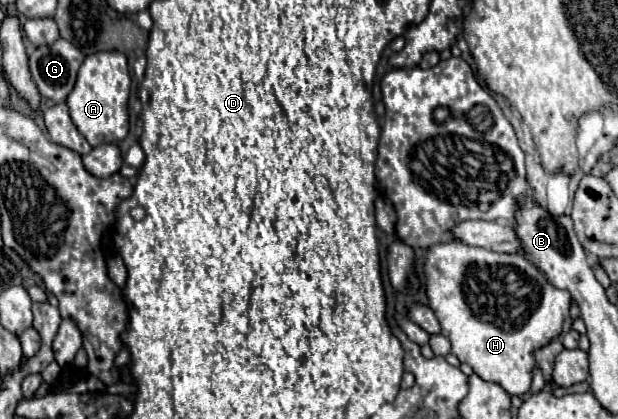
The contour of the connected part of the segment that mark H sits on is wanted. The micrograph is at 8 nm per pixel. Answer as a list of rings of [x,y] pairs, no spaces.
[[[449,241],[449,243],[437,243],[433,247],[427,249],[425,253],[425,293],[427,293],[427,303],[433,309],[433,313],[437,315],[439,323],[441,323],[441,335],[445,335],[451,341],[451,353],[461,361],[467,363],[479,377],[483,377],[485,381],[495,381],[501,383],[501,387],[509,393],[509,395],[525,395],[529,391],[531,385],[531,375],[533,375],[533,367],[537,365],[533,359],[533,351],[547,345],[551,339],[559,337],[561,333],[561,325],[565,321],[565,315],[569,313],[569,305],[571,305],[571,295],[567,291],[561,291],[557,287],[553,287],[551,283],[547,283],[547,279],[543,277],[543,273],[539,269],[535,269],[529,259],[525,259],[519,253],[495,253],[495,251],[487,251],[483,247],[471,247],[465,245],[461,241]]]

